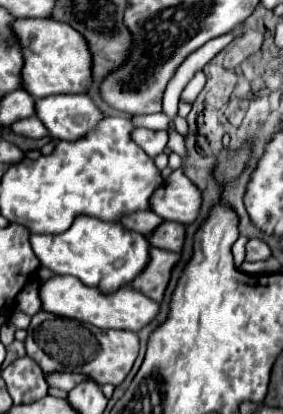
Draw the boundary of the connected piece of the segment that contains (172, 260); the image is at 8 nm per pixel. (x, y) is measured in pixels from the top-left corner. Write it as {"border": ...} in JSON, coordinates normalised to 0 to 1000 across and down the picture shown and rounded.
{"border":[[[534,599],[534,633],[527,633],[519,652],[491,671],[477,671],[477,681],[463,681],[463,691],[548,729],[576,725],[583,696],[604,676],[604,657],[633,628],[640,628],[640,618],[618,609]]]}

